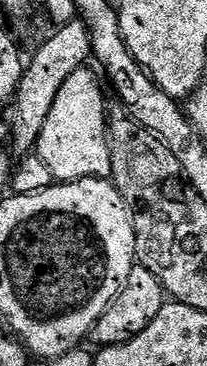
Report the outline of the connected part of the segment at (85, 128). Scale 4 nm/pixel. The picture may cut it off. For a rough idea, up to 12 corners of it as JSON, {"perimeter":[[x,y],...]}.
{"perimeter":[[97,72],[62,81],[35,154],[53,180],[112,173]]}

